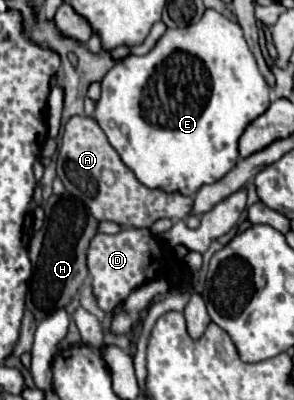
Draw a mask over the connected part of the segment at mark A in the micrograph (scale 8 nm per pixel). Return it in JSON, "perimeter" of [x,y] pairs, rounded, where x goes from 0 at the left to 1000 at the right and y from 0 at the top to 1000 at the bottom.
{"perimeter":[[[245,293],[224,308],[190,398],[190,438],[211,448],[224,478],[259,488],[333,553],[381,553],[408,568],[517,568],[551,543],[605,553],[653,533],[653,493],[497,473],[408,403],[313,293]]]}

